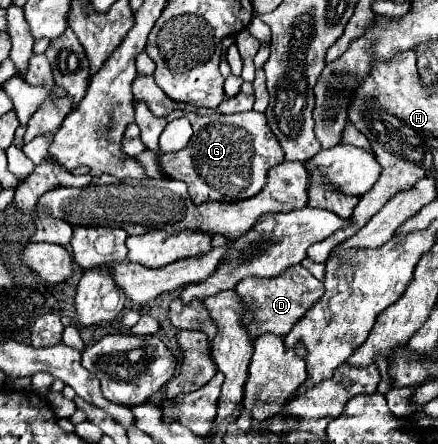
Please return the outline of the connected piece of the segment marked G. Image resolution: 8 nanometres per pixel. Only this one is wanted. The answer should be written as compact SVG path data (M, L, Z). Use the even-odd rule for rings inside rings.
M135 100L133 108L135 108L135 124L141 130L139 138L149 150L157 150L159 134L171 120L179 116L189 118L193 126L193 136L189 144L173 154L163 154L161 162L169 178L181 180L189 186L191 200L197 204L211 200L221 200L221 202L247 200L263 190L263 186L267 184L267 172L285 160L281 154L281 146L277 138L273 138L267 118L261 112L251 110L231 116L219 116L219 114L199 116L185 110L173 110L167 118L157 118L149 112L145 102Z

